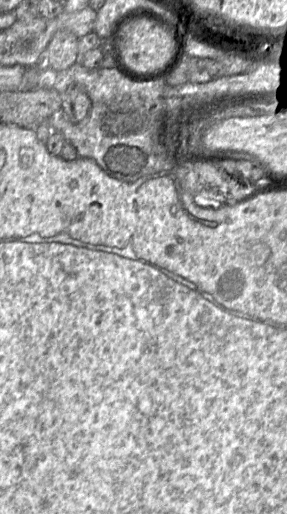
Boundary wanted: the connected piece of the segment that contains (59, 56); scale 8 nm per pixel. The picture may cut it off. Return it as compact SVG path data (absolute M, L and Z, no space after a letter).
M58 31L50 41L40 58L40 64L34 67L50 68L62 71L77 62L78 37L69 31Z

